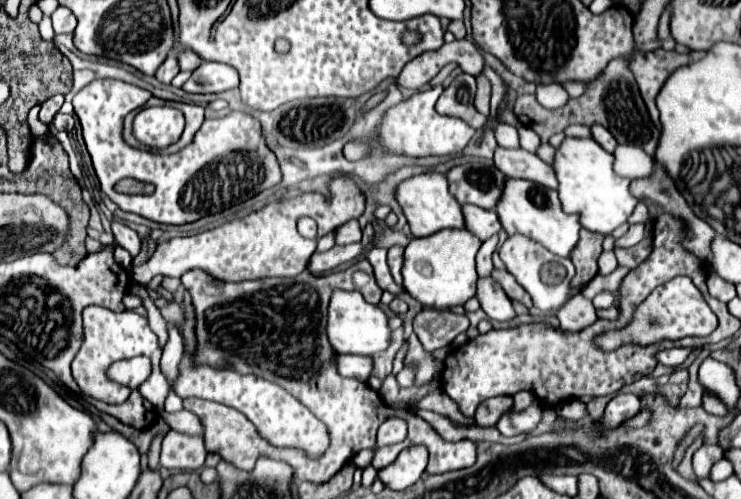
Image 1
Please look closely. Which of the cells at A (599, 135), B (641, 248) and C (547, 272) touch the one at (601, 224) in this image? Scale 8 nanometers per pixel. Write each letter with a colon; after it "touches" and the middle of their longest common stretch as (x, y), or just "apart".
A: touches (601, 146)
B: apart
C: apart

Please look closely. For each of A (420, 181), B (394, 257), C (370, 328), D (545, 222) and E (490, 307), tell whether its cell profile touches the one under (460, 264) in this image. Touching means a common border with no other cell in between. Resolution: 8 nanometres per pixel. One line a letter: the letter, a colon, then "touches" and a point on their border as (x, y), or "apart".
A: touches (438, 231)
B: touches (402, 267)
C: apart
D: apart
E: touches (475, 286)

